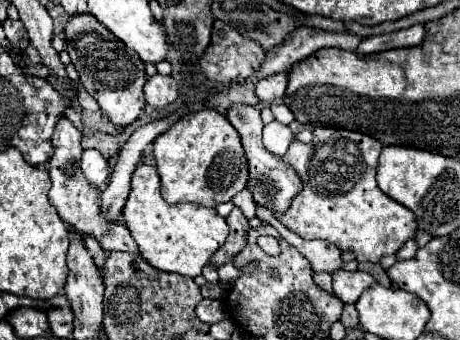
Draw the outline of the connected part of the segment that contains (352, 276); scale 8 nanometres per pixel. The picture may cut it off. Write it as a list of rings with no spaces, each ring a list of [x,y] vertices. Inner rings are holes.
[[[335,271],[333,273],[333,295],[343,303],[355,303],[361,293],[371,287],[375,279],[363,271]]]

